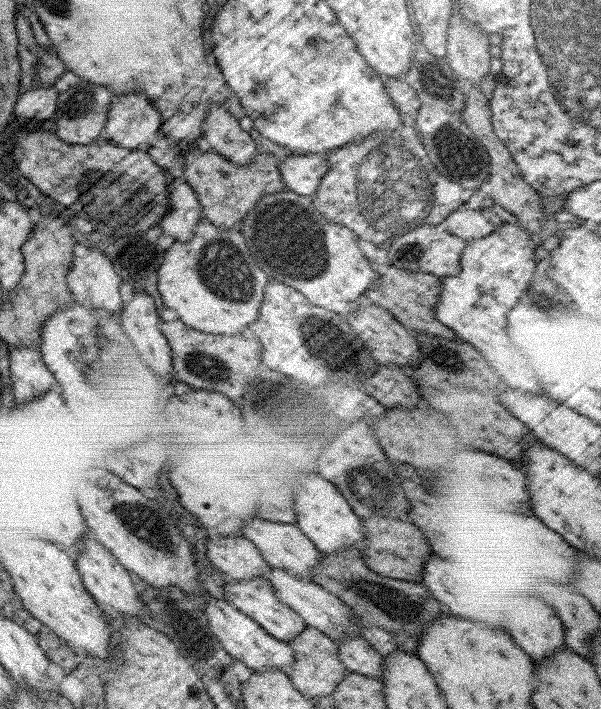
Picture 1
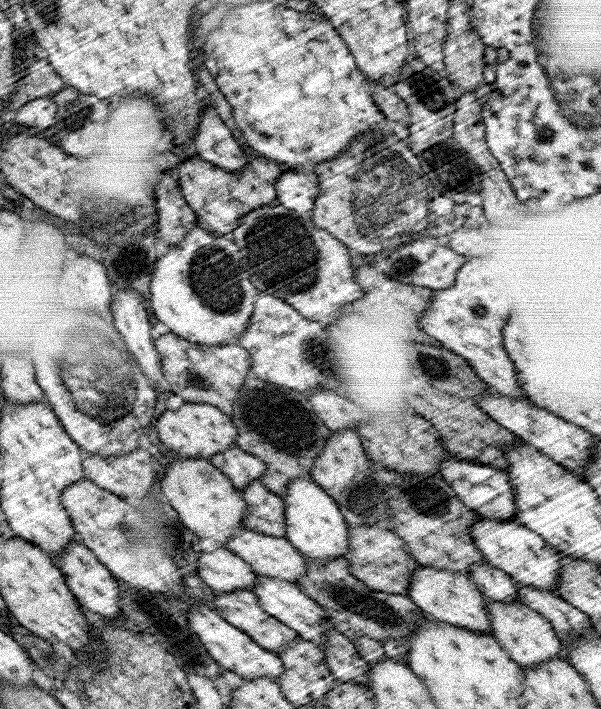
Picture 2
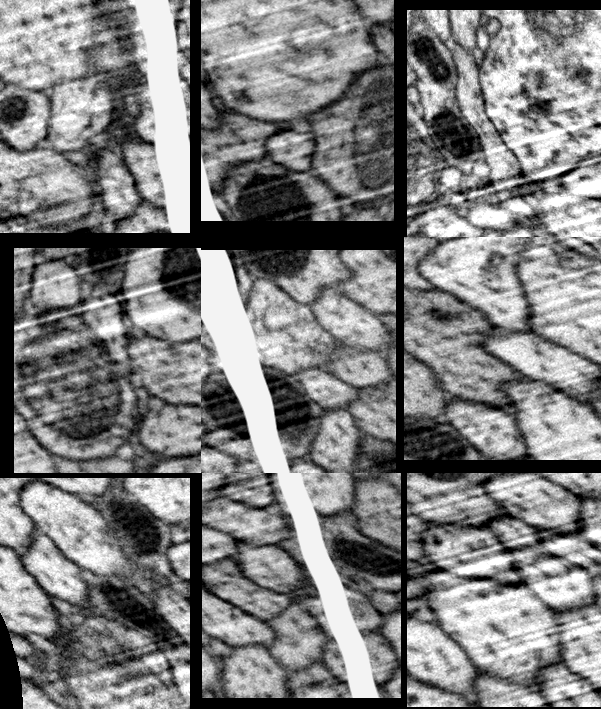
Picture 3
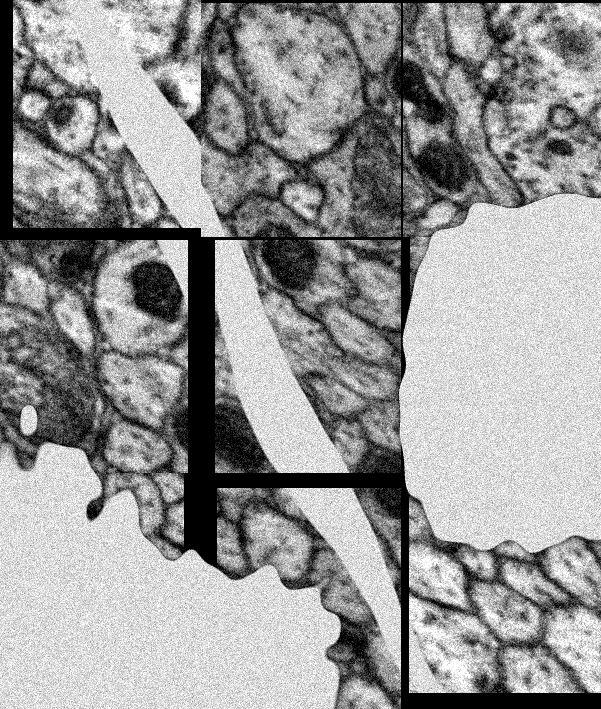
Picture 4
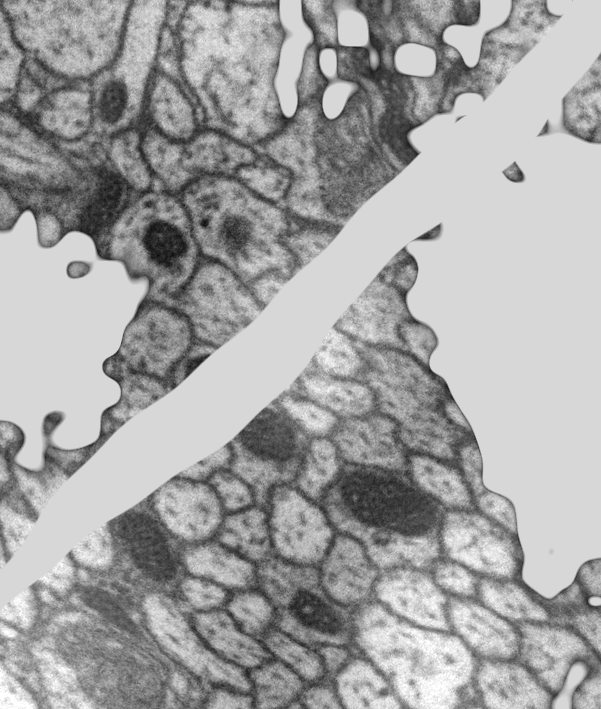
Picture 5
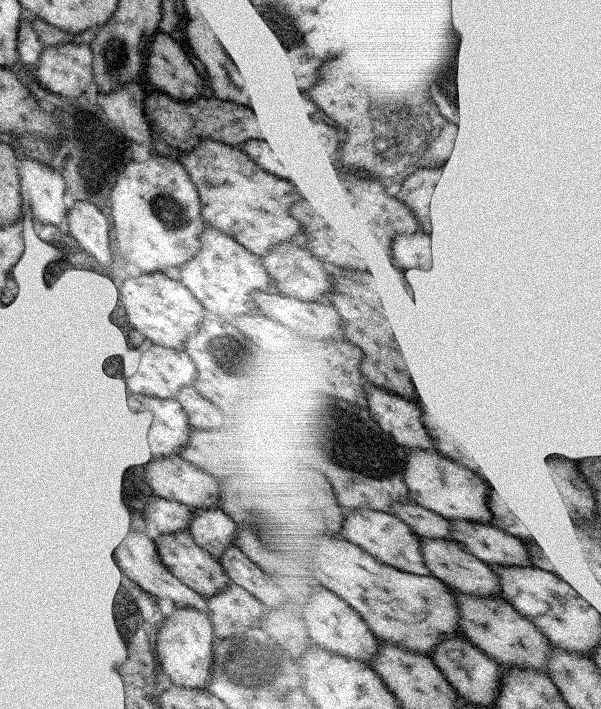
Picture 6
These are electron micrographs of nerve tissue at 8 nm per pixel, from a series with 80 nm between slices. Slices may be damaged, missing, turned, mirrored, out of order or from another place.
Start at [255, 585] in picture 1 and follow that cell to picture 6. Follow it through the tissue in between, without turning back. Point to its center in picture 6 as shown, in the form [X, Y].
[189, 563]

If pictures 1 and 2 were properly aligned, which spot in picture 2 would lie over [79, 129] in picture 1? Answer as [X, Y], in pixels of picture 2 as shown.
[76, 146]

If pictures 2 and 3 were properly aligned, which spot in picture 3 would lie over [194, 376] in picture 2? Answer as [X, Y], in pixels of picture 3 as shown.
[179, 380]

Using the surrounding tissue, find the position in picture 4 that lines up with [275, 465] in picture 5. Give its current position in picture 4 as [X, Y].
[236, 461]

